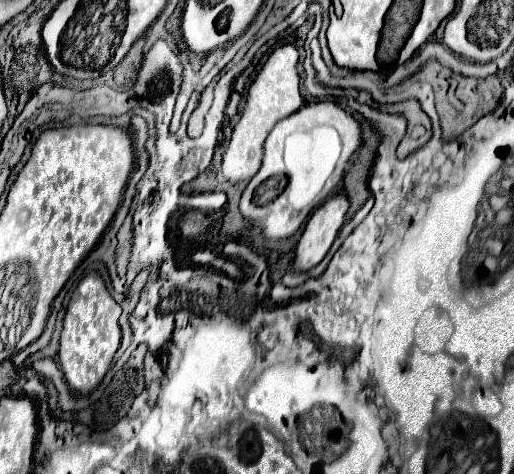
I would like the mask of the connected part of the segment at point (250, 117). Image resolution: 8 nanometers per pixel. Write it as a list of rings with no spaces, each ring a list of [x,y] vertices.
[[[284,44],[270,54],[264,68],[254,78],[252,86],[248,88],[244,112],[242,112],[238,124],[234,126],[230,146],[224,154],[222,174],[226,180],[230,180],[230,182],[252,180],[252,176],[260,170],[262,144],[264,144],[266,136],[270,134],[270,130],[276,126],[278,120],[294,114],[304,104],[302,94],[300,94],[300,78],[298,78],[296,64],[298,64],[298,50],[292,44]]]

